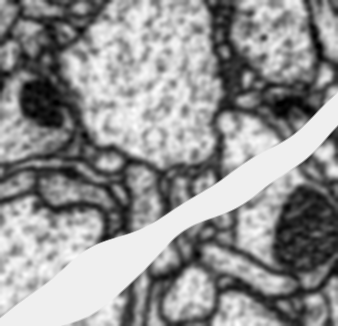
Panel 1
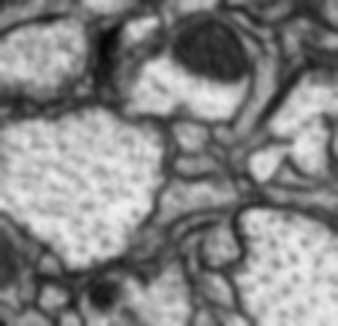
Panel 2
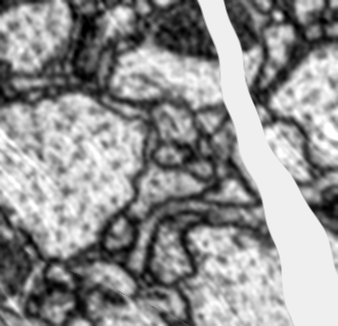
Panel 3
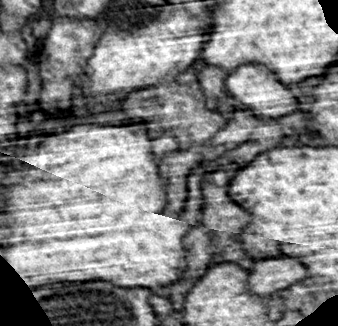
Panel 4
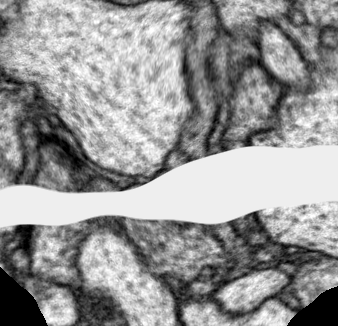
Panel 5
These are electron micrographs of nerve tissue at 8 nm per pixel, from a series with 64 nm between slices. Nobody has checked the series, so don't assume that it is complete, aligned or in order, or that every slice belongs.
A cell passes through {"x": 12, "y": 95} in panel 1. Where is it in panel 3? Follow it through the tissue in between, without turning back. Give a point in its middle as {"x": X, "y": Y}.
{"x": 131, "y": 307}

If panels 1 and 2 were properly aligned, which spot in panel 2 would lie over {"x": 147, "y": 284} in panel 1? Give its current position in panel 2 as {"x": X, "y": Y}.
{"x": 283, "y": 187}

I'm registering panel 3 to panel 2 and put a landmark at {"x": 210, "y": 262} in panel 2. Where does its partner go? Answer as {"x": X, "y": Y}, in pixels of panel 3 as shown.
{"x": 164, "y": 277}

